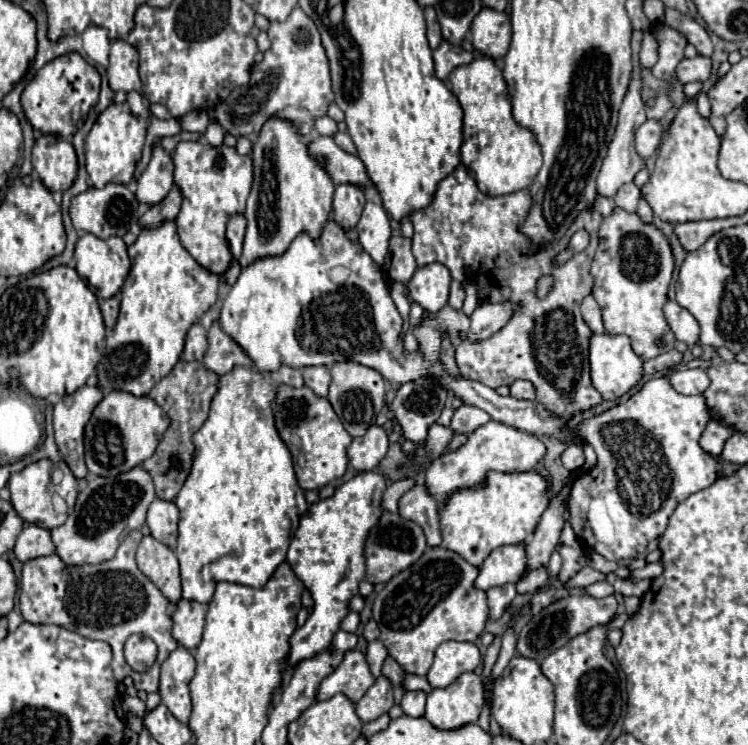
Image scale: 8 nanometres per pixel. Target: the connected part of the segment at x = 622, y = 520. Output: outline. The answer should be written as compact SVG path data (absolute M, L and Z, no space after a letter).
M659 377L649 379L641 391L631 395L625 403L619 403L579 425L579 433L593 445L599 457L591 473L575 479L569 493L571 525L587 547L595 549L603 557L609 557L611 561L635 559L651 541L661 539L667 521L679 503L683 503L689 495L711 487L723 477L721 461L703 451L699 445L701 433L705 431L709 419L711 415L703 395L681 395L671 387L669 379Z

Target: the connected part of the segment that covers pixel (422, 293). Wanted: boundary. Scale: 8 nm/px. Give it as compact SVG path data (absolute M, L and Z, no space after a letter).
M441 263L419 267L411 281L407 283L409 299L419 303L425 311L437 313L449 297L449 283L451 275L447 267L443 267Z

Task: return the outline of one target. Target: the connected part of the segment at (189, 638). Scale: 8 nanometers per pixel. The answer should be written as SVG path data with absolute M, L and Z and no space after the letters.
M181 599L177 603L177 611L173 613L173 633L171 633L173 639L181 647L195 651L201 643L203 627L205 627L205 605Z

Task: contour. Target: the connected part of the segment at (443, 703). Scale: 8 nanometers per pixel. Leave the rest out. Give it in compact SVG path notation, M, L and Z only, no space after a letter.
M463 673L455 683L433 689L427 695L425 719L437 729L457 729L465 723L477 723L485 705L485 679L477 673Z

